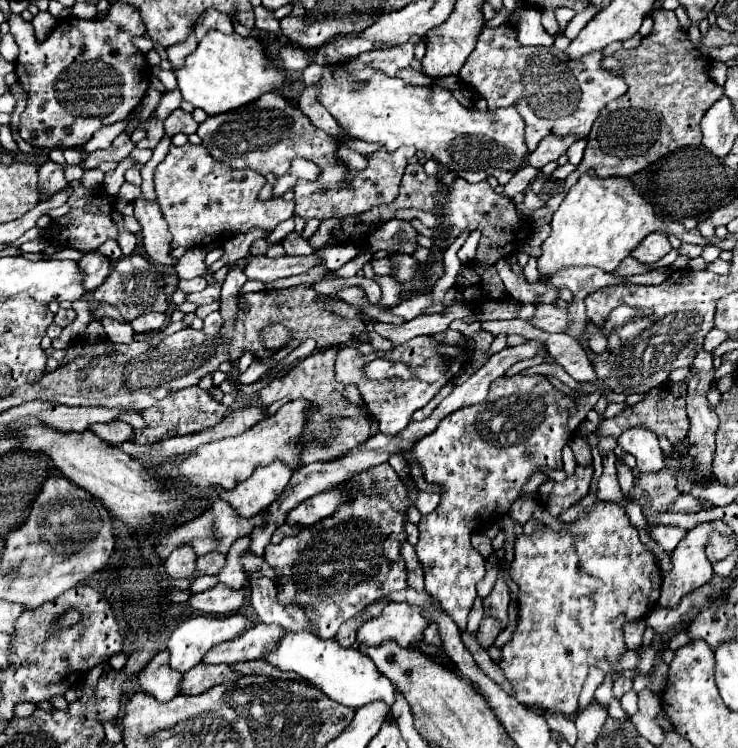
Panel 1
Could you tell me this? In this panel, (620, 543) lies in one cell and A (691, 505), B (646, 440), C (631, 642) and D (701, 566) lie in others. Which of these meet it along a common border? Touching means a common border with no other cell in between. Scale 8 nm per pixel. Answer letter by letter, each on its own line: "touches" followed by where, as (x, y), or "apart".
A: touches (675, 501)
B: touches (654, 473)
C: touches (622, 630)
D: touches (660, 590)

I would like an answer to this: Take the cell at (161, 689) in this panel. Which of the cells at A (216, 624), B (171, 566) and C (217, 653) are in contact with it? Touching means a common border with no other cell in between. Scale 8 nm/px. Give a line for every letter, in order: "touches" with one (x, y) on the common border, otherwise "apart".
A: touches (169, 662)
B: apart
C: apart

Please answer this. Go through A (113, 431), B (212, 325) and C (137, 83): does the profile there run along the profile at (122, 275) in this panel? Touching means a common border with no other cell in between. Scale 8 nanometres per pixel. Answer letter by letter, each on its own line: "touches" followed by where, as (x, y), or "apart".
A: apart
B: apart
C: apart

